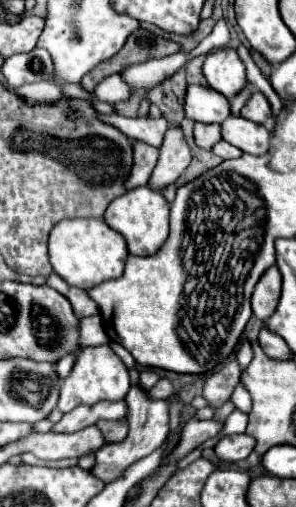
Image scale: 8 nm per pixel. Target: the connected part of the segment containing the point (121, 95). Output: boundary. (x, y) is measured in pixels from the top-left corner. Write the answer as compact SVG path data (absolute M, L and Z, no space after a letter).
M115 73L115 77L103 79L103 81L93 89L93 97L95 97L97 101L107 101L107 103L127 101L127 99L131 97L131 93L133 93L131 85L127 85L119 73Z

